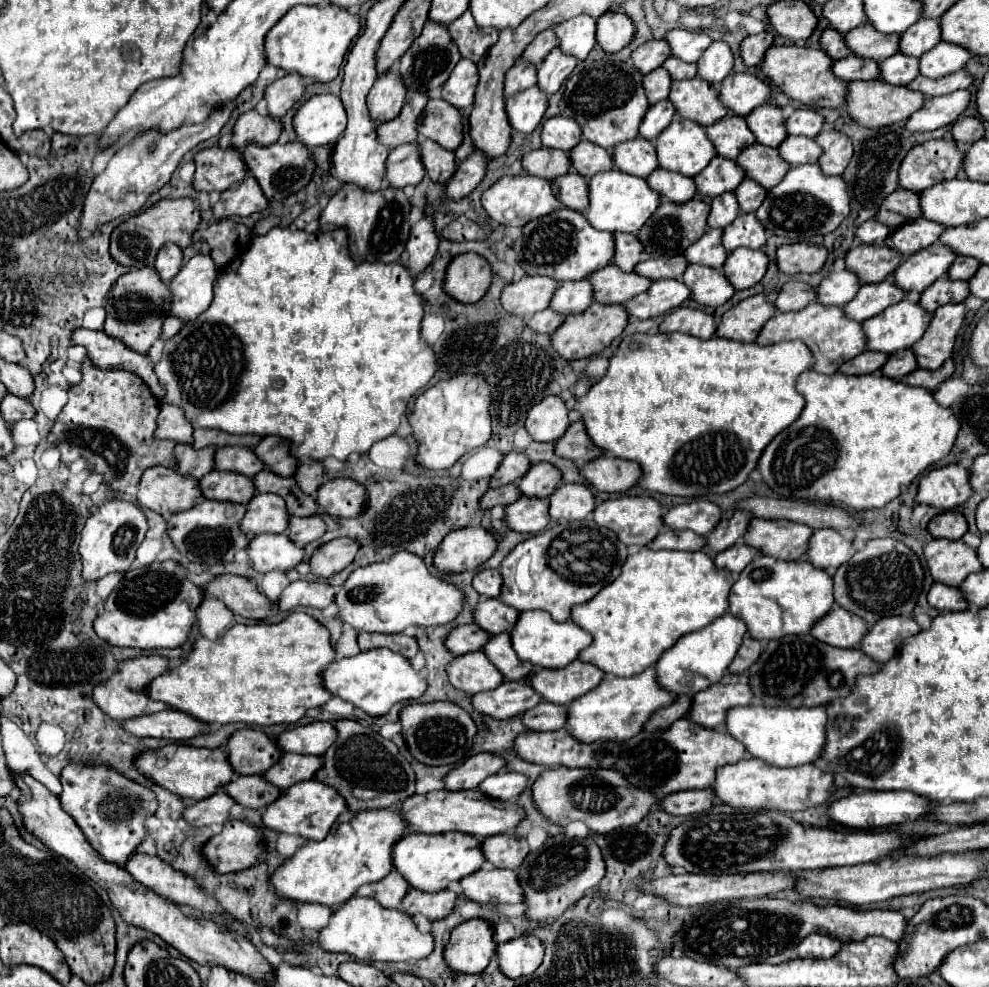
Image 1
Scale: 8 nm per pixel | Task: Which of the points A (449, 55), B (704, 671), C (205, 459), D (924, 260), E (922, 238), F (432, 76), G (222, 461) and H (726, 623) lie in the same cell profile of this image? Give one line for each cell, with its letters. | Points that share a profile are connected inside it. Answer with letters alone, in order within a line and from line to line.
A F
B H
C
D
E
G

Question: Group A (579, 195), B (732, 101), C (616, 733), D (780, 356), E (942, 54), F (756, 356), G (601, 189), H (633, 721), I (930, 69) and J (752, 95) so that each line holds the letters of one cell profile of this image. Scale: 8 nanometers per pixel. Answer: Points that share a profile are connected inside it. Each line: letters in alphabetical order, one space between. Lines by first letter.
A
B J
C H
D F
E I
G

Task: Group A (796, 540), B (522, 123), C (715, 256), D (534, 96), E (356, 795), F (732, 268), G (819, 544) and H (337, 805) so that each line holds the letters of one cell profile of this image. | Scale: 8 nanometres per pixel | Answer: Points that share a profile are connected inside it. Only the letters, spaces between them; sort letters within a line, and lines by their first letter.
A
B D
C
E
F
G
H

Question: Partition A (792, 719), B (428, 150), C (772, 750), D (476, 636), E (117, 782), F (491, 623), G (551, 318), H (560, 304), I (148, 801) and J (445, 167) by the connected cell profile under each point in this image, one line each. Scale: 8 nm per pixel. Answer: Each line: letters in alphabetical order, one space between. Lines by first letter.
A C
B J
D
E I
F
G
H

